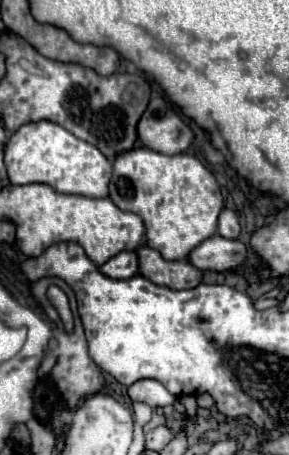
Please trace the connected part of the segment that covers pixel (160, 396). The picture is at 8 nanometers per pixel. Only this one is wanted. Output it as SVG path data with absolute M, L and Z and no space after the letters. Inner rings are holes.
M142 379L142 381L136 381L134 385L130 385L128 397L132 401L142 401L150 407L164 407L164 405L172 405L176 401L176 397L160 381L154 381L154 379Z

